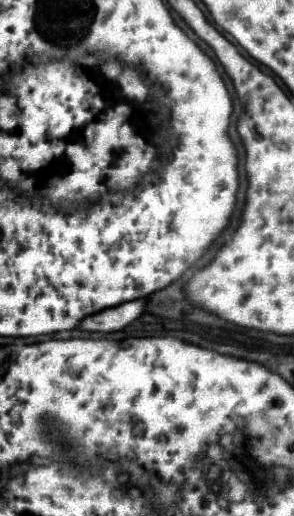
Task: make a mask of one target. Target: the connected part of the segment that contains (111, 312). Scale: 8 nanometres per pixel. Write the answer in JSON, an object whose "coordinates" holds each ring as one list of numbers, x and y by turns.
{"coordinates":[[130,301,120,307,110,307,104,311,98,311,96,315,88,315,88,319,82,319,78,329,82,331,96,331,96,333,110,333,124,329,128,323,132,323,140,313,144,311,144,301]]}

